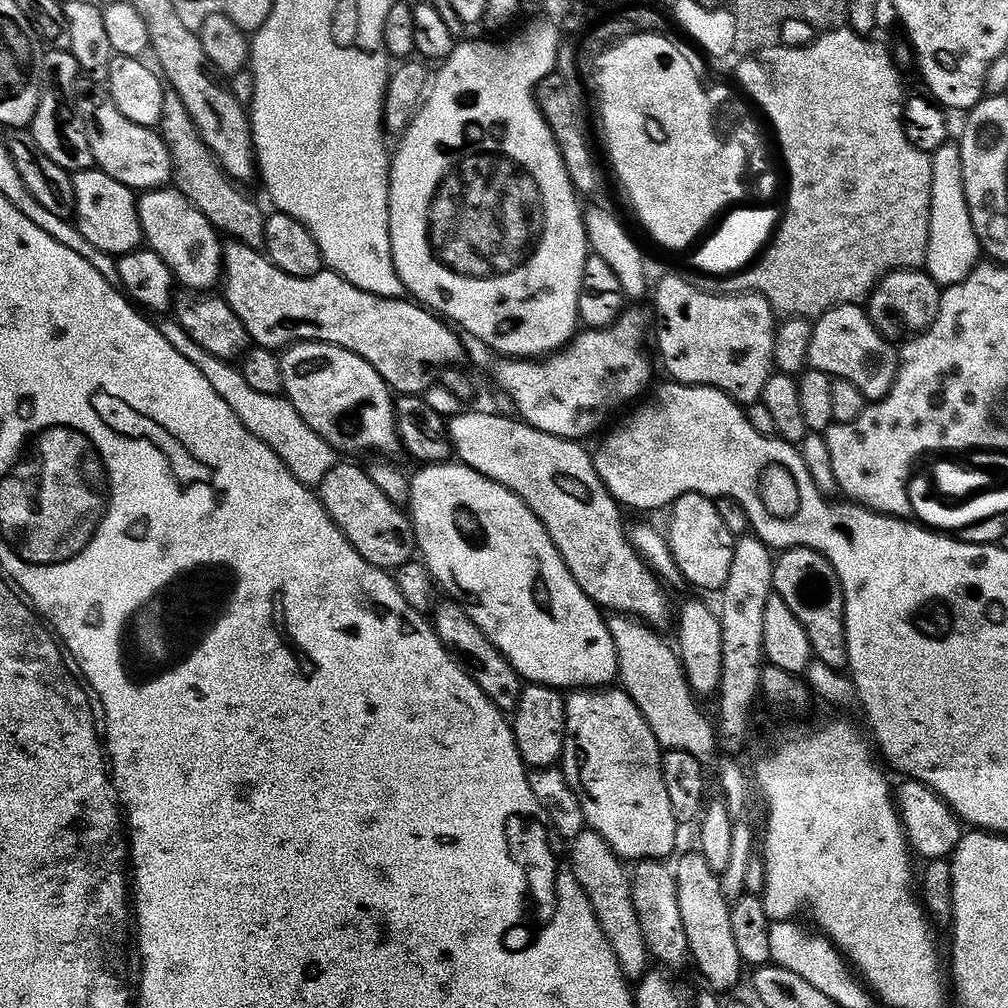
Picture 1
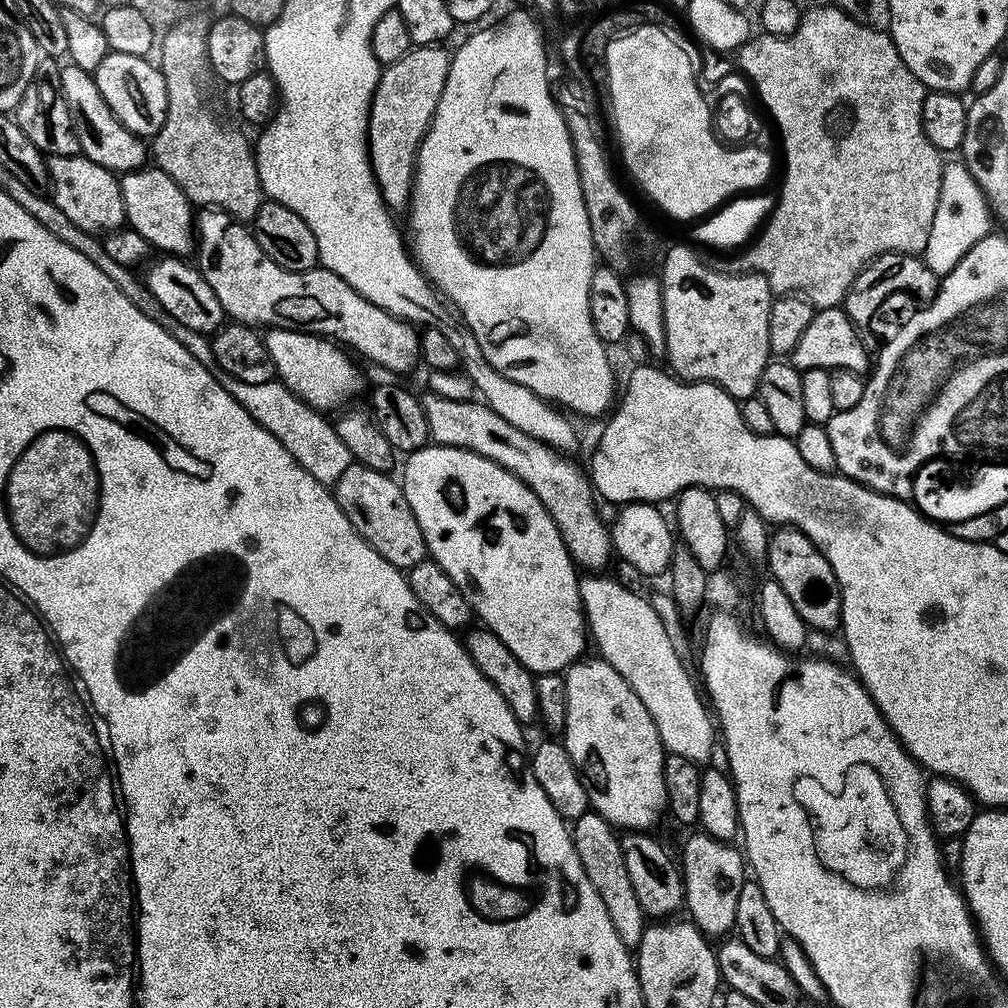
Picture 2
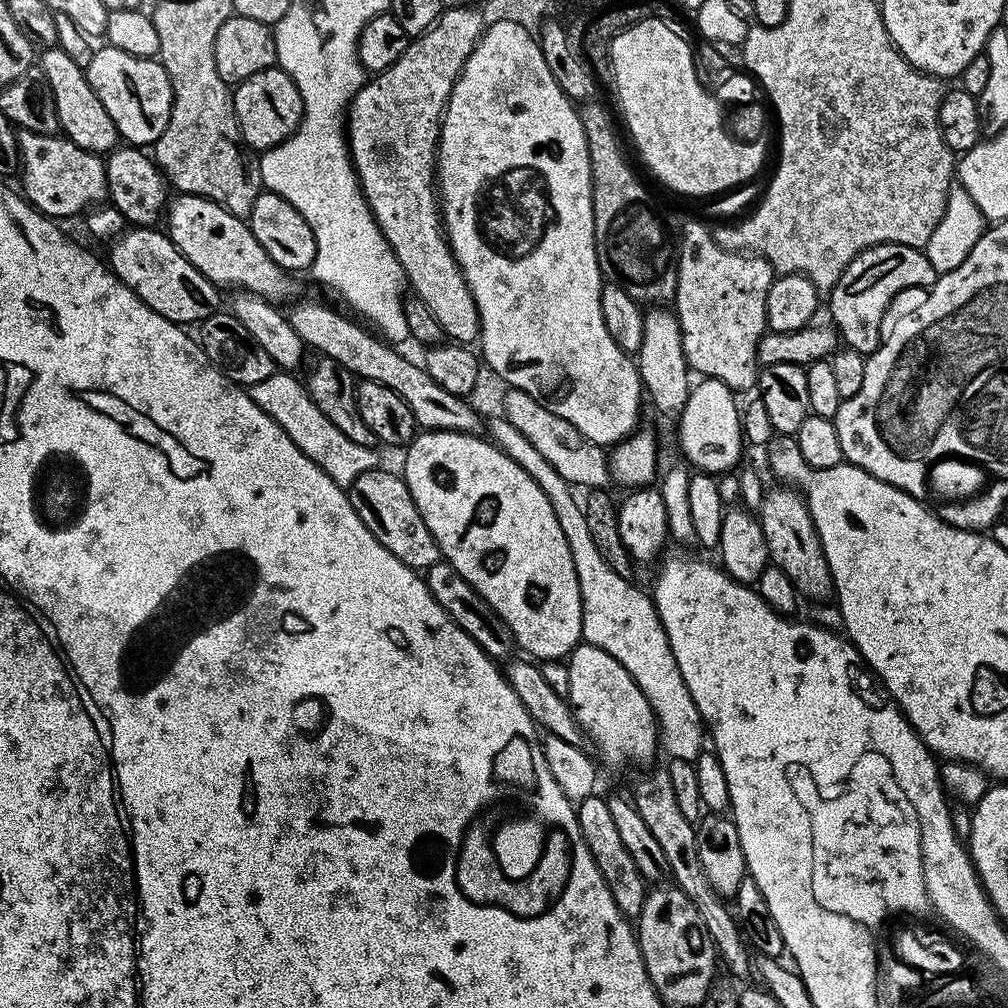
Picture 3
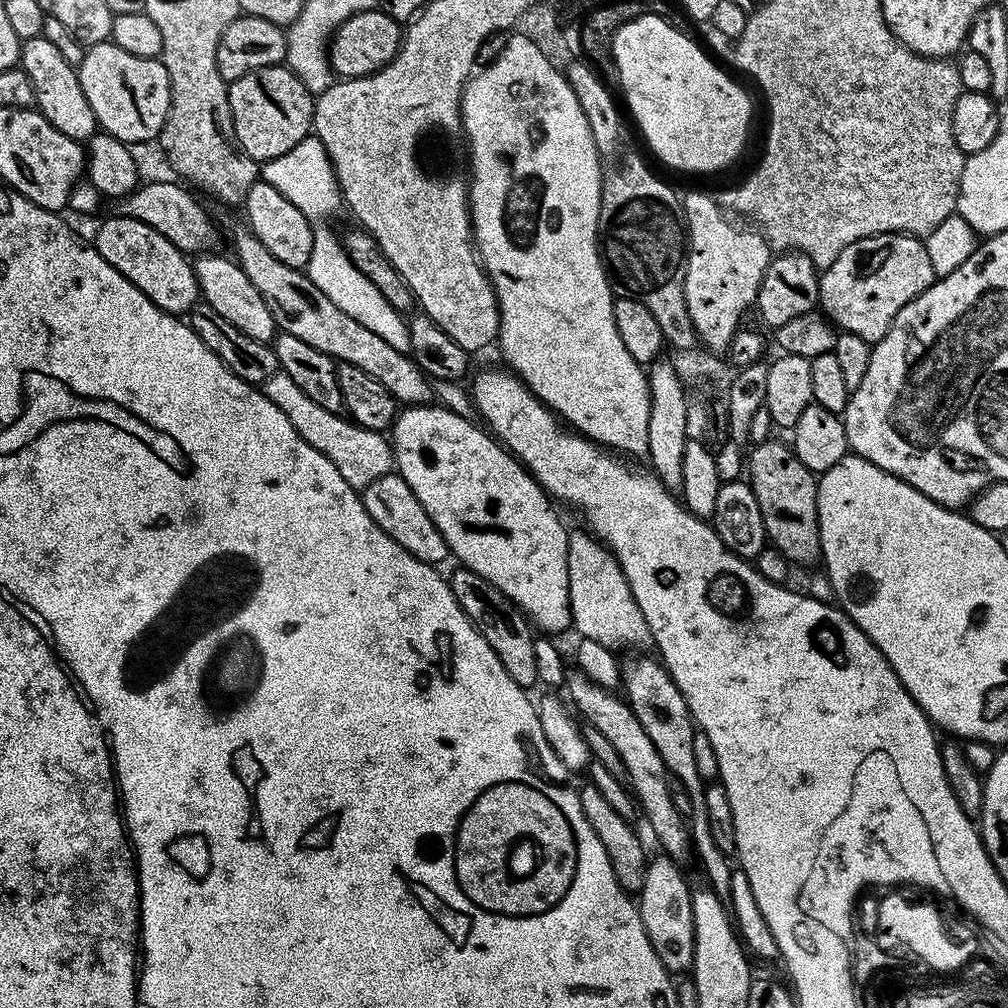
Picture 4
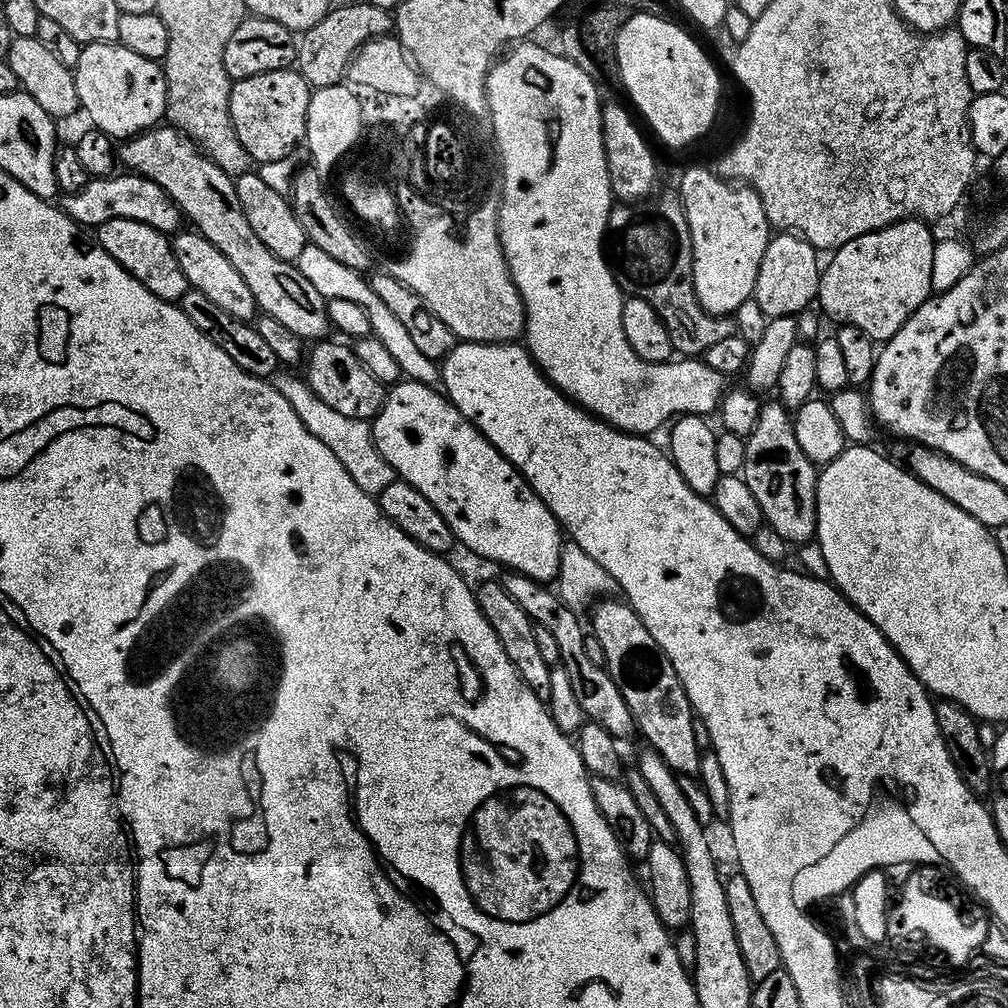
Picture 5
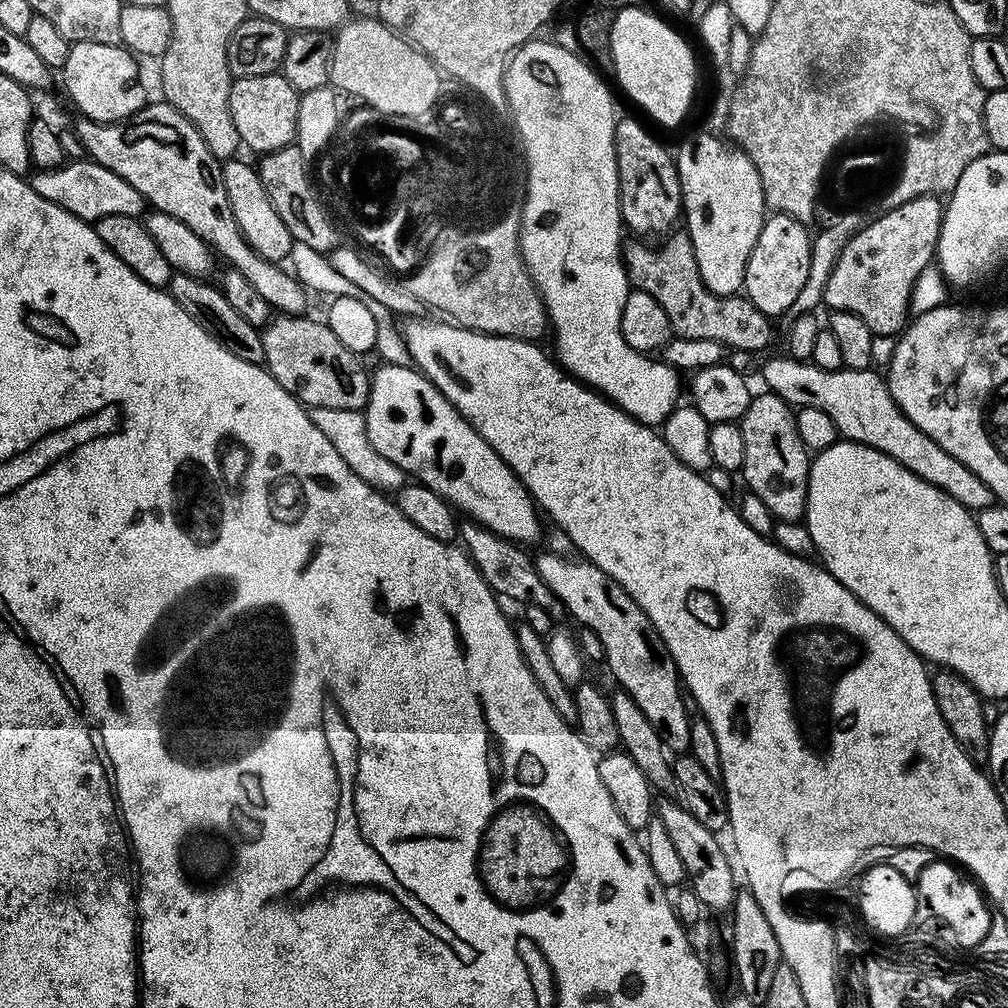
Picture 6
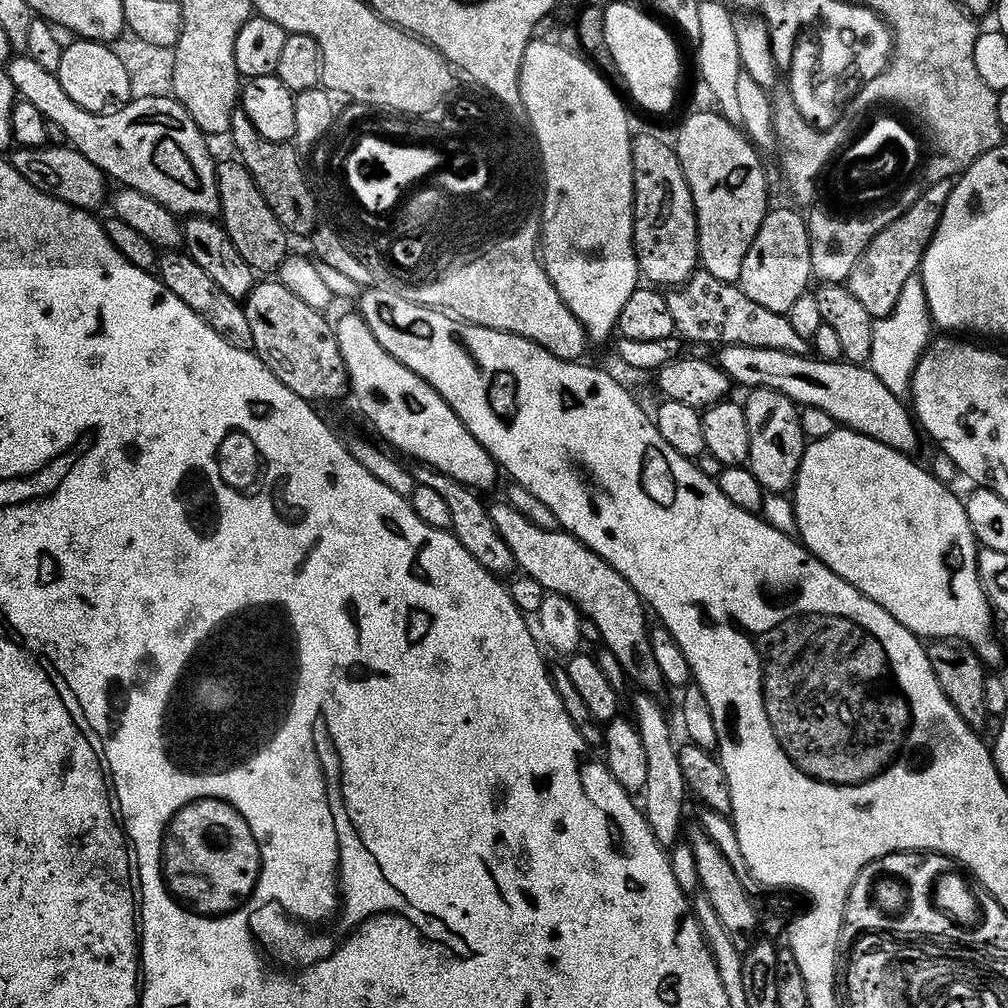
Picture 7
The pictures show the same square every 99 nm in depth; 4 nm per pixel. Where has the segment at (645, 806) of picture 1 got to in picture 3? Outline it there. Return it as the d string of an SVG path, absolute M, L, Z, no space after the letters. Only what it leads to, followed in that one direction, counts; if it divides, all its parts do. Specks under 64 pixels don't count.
M583 642L576 645L566 657L568 673L570 674L570 690L566 697L572 706L572 713L576 715L576 721L580 723L581 730L588 735L591 747L596 747L595 755L601 765L609 764L616 768L619 764L644 764L652 755L658 752L658 725L656 715L652 713L650 702L646 694L630 678L626 666L618 662L618 658L610 658L606 650L598 650L598 646L585 644Z

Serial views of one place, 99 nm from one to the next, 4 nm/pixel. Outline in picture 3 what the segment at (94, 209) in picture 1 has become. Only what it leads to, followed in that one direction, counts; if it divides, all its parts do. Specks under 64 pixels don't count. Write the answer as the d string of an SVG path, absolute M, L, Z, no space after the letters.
M21 131L17 135L18 172L24 175L23 195L29 204L49 218L78 216L108 200L105 161L90 150L82 150L63 134L47 136Z

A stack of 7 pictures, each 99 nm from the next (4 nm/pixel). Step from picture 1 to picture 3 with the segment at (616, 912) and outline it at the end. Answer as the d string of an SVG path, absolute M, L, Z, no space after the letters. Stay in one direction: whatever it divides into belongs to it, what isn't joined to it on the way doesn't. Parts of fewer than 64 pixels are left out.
M593 794L590 798L579 801L576 817L578 826L582 830L582 838L610 890L610 898L614 898L622 915L629 918L639 917L650 888L643 874L638 870L638 862L634 862L634 858L630 858L626 845L622 843L622 838L618 835L617 828L614 827L607 799L603 795L600 797L600 794Z

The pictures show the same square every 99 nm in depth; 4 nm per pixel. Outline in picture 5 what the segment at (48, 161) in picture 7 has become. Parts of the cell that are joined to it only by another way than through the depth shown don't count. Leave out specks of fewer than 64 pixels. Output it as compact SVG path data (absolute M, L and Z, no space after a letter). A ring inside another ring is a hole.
M126 174L128 176L93 177L82 190L76 193L65 193L60 201L60 207L77 224L89 228L95 228L102 222L110 222L110 218L130 218L134 222L146 222L154 226L154 230L165 234L172 234L181 227L182 213L180 207L175 204L150 178L139 174ZM180 224L180 225L179 225Z

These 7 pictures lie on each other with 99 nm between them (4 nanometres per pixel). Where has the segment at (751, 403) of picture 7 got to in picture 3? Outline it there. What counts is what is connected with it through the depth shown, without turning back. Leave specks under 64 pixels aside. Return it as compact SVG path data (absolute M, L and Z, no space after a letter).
M791 486L769 487L764 493L764 501L758 509L758 519L771 563L786 570L786 578L794 582L801 597L809 596L809 601L827 601L833 595L832 571L826 562L822 542L816 533L812 515L804 502L804 497Z

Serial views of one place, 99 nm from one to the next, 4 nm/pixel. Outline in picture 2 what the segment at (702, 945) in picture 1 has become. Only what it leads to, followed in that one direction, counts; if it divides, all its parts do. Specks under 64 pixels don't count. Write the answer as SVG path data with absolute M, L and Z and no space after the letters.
M703 830L684 840L684 849L678 852L678 863L684 874L684 902L693 924L709 938L724 938L735 929L738 914L738 894L746 879L746 856L729 841L719 840Z

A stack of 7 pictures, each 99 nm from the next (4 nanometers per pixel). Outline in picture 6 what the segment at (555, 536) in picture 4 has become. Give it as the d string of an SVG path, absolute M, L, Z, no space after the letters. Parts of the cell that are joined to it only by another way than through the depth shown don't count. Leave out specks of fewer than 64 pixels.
M384 364L380 366L377 372L373 371L371 373L370 379L372 381L372 389L368 395L368 407L364 409L363 413L366 418L366 434L370 434L370 443L374 445L374 450L378 450L378 454L390 458L390 462L394 462L394 466L398 466L413 481L425 484L430 490L434 490L434 494L438 494L446 503L452 505L457 513L463 514L465 512L468 515L465 517L471 518L475 523L483 526L483 528L488 528L495 536L500 536L503 540L514 540L521 546L529 546L528 544L534 543L539 538L541 513L538 511L538 505L532 499L532 495L524 489L524 484L515 476L512 468L506 466L506 462L502 457L476 433L476 429L470 426L470 422L464 415L426 379L423 372L412 366L403 368L397 364Z

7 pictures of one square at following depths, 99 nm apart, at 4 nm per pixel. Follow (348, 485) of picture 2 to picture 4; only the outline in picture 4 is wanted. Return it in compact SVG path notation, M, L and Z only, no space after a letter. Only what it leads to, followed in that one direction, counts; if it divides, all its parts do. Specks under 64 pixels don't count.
M389 474L370 482L370 486L362 489L362 499L366 506L366 514L370 514L370 518L374 518L381 530L390 534L390 538L394 538L394 542L398 542L406 551L414 554L414 558L433 566L443 565L443 560L449 559L446 538L442 538L438 526L434 526L422 502L414 498L414 490L406 486L399 474Z

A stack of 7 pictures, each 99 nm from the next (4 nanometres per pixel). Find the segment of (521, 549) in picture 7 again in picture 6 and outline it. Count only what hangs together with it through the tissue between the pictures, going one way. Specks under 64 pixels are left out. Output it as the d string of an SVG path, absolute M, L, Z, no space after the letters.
M541 552L534 563L538 574L542 574L542 582L550 586L552 593L563 602L565 613L569 617L572 615L580 628L589 628L598 634L598 642L602 642L604 651L603 663L608 664L618 688L637 703L669 753L687 753L692 720L683 706L685 693L680 673L642 606L638 606L638 602L634 602L634 598L630 598L614 578L610 578L610 574L589 560L568 560L572 558L559 552Z

